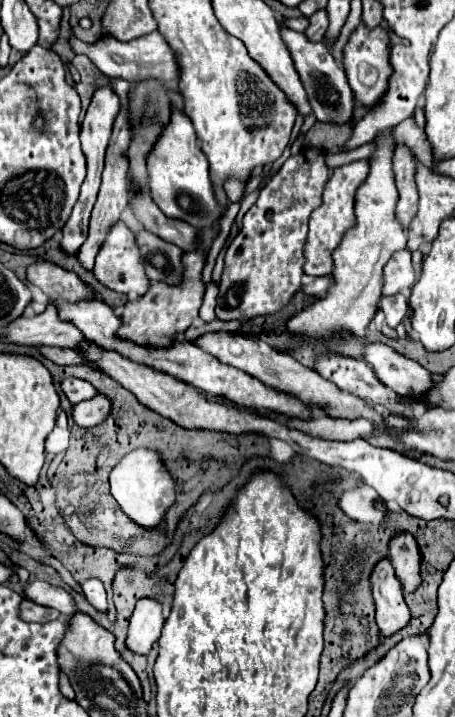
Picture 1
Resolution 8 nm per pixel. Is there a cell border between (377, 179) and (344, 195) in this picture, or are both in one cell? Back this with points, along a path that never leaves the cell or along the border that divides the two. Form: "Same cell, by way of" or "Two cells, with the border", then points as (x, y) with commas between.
Two cells, with the border (336, 249), (344, 239), (344, 236), (356, 225), (355, 197), (358, 188), (364, 184), (368, 177), (369, 169), (371, 168), (369, 159)

